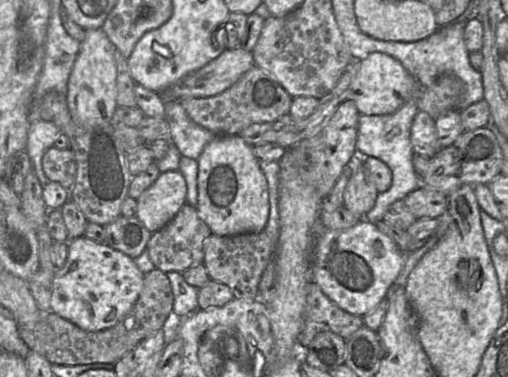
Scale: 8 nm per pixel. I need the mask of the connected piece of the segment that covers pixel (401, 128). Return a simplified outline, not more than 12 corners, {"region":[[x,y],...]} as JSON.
{"region":[[414,96],[392,114],[359,116],[362,158],[392,172],[364,216],[381,221],[391,204],[420,184],[413,166],[410,128]]}

